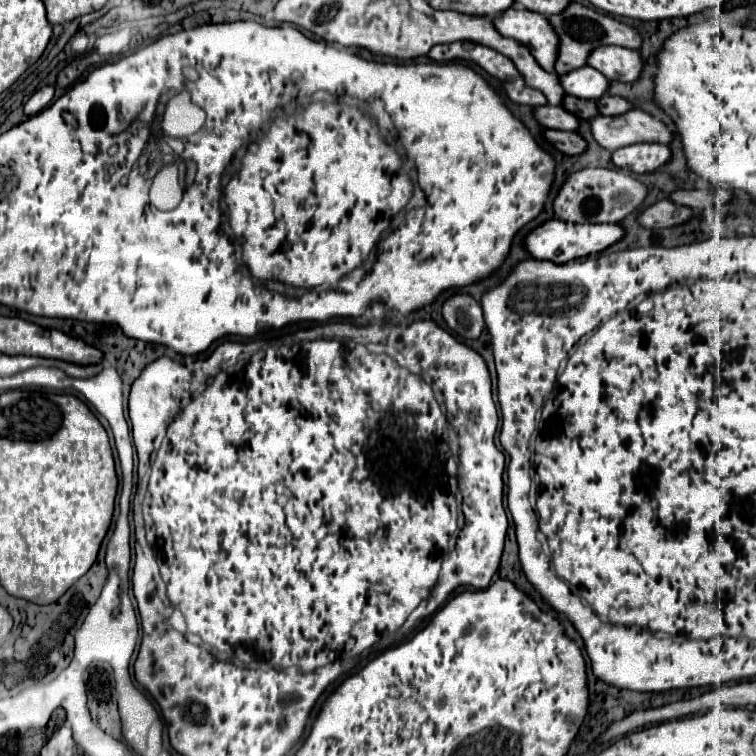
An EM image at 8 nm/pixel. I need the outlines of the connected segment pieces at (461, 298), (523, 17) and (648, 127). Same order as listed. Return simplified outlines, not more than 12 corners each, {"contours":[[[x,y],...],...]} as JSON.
{"contours":[[[456,294],[442,306],[448,328],[464,340],[484,330],[482,308]],[[516,6],[494,18],[554,72],[560,40],[546,16]],[[644,110],[596,116],[592,134],[610,152],[638,142],[674,140]]]}

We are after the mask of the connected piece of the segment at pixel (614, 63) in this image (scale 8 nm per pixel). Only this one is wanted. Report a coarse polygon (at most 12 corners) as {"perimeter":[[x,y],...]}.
{"perimeter":[[622,46],[592,50],[588,64],[608,80],[636,82],[642,56]]}

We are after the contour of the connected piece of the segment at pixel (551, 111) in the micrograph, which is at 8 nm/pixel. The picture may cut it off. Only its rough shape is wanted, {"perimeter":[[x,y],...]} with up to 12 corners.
{"perimeter":[[538,106],[536,120],[550,130],[580,128],[562,106]]}

